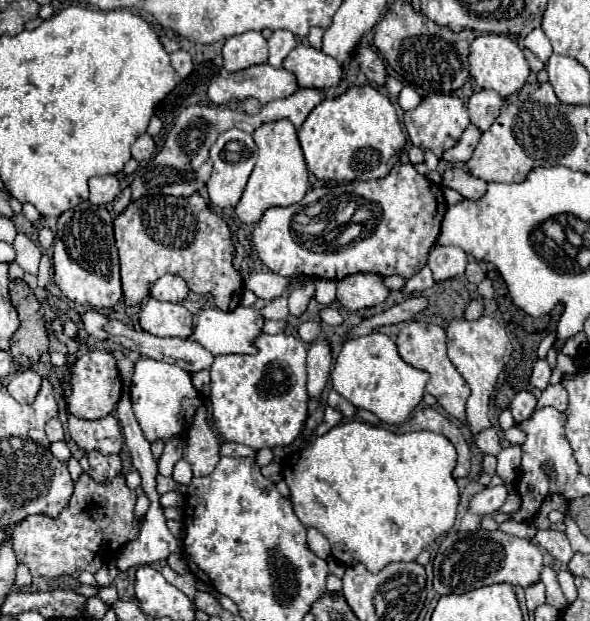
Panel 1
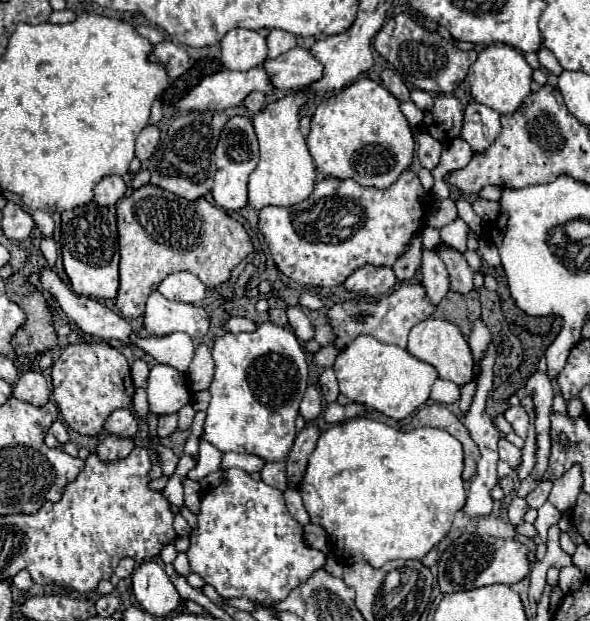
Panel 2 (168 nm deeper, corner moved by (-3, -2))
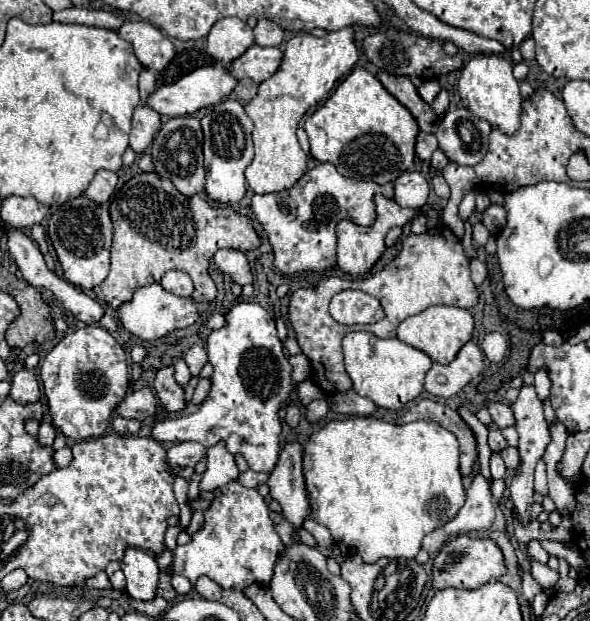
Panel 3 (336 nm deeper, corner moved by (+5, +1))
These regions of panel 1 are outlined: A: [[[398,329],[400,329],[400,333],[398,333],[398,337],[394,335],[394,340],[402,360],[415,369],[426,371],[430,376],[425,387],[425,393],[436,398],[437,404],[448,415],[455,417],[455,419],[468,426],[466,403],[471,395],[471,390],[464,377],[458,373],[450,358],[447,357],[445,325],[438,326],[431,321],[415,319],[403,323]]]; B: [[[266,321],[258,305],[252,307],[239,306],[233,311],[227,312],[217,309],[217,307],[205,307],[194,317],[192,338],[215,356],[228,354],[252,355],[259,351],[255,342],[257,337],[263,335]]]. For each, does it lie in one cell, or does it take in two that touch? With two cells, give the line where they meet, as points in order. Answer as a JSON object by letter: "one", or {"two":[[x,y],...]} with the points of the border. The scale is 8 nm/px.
{"A":"one","B":"one"}

